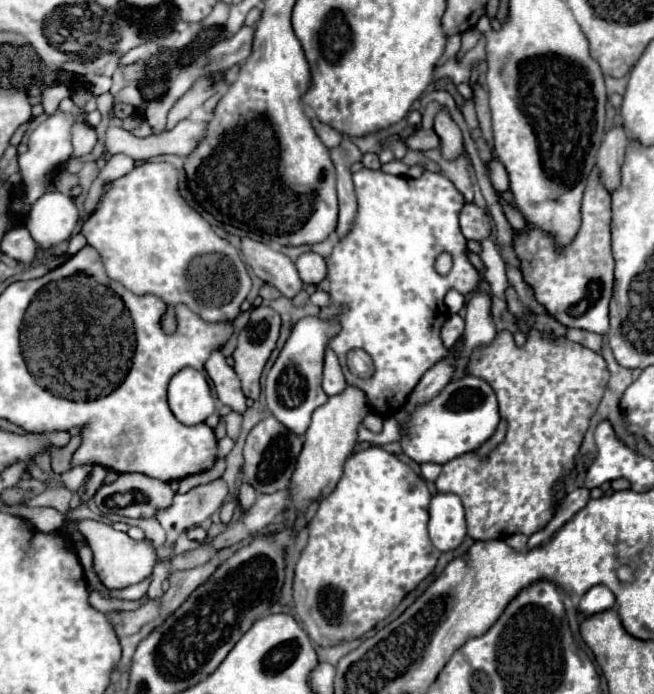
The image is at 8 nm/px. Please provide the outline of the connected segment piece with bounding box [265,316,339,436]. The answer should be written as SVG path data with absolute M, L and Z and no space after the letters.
M319 316L299 320L287 344L283 346L277 362L267 374L267 382L265 382L267 406L271 414L297 436L303 436L305 430L309 428L313 410L329 400L329 396L321 388L321 372L323 372L325 348L329 344L329 338L333 338L337 330L339 330L337 322L325 322Z

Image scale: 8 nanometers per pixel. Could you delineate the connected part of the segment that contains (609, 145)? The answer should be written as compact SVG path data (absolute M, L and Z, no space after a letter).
M613 126L599 148L597 154L597 170L599 170L599 182L601 186L611 194L619 188L621 182L621 166L625 158L625 148L627 148L627 134L621 126Z

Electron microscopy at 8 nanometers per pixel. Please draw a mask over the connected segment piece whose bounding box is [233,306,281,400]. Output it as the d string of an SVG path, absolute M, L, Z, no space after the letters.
M259 306L259 308L253 308L251 310L251 320L249 324L239 332L239 342L237 342L237 348L233 352L233 360L235 360L235 366L233 370L237 372L239 380L241 380L241 388L243 388L243 394L247 398L253 398L257 400L259 398L259 378L261 378L261 372L265 368L265 362L271 354L271 350L275 348L277 344L277 338L279 338L279 326L281 326L281 318L279 314L269 308L269 306Z

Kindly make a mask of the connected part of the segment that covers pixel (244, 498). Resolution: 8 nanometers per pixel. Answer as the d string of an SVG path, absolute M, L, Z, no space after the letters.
M243 482L241 492L239 492L239 502L241 502L243 510L249 510L255 500L257 500L257 492L253 490L253 486L249 482Z

